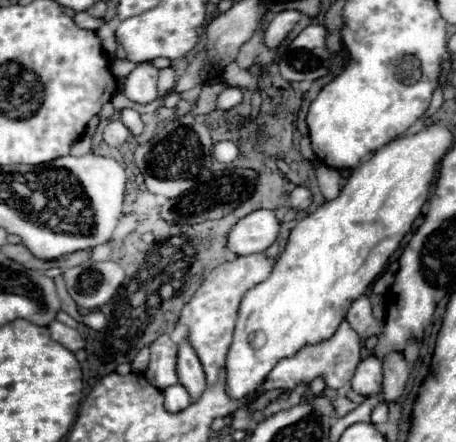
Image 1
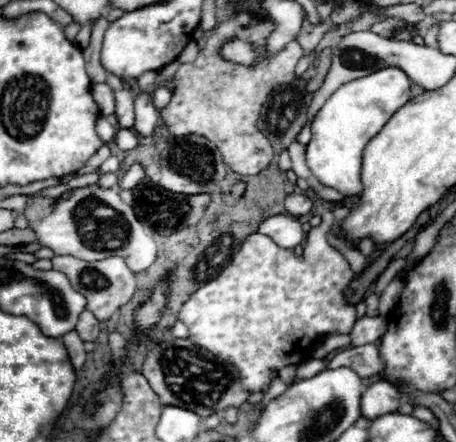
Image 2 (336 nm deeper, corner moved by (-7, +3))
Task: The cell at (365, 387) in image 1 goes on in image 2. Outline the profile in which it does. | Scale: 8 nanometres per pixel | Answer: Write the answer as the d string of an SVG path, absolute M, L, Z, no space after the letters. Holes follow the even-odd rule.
M386 379L368 385L362 395L362 415L368 419L392 413L398 407L400 407L400 391Z

